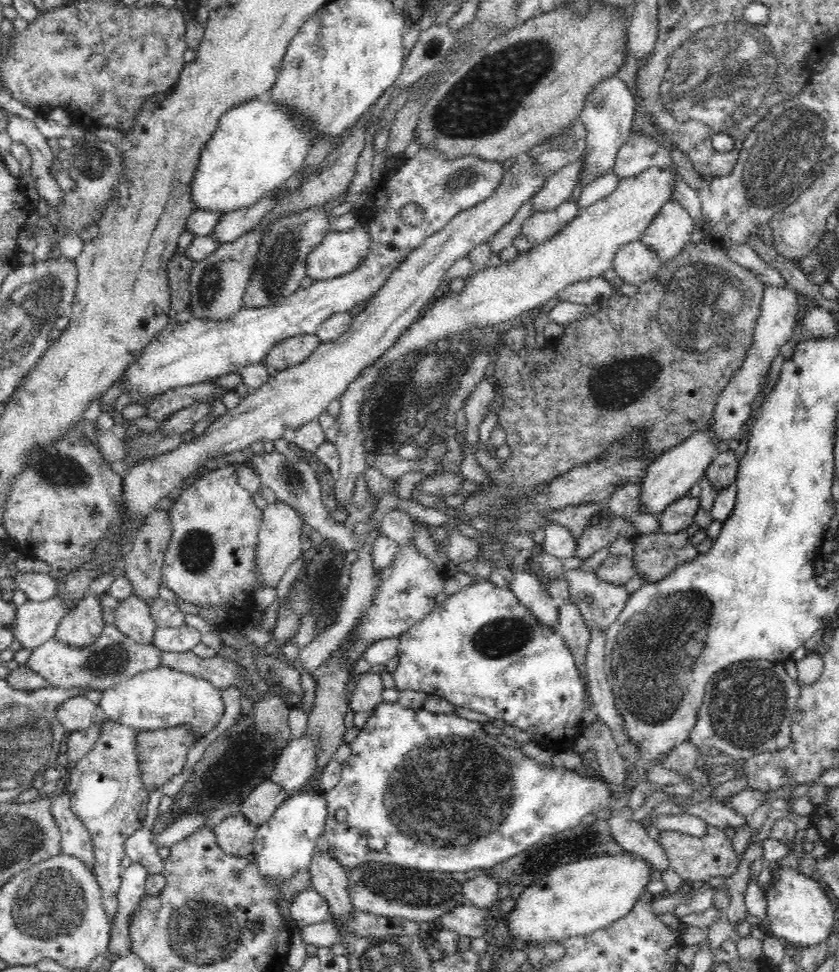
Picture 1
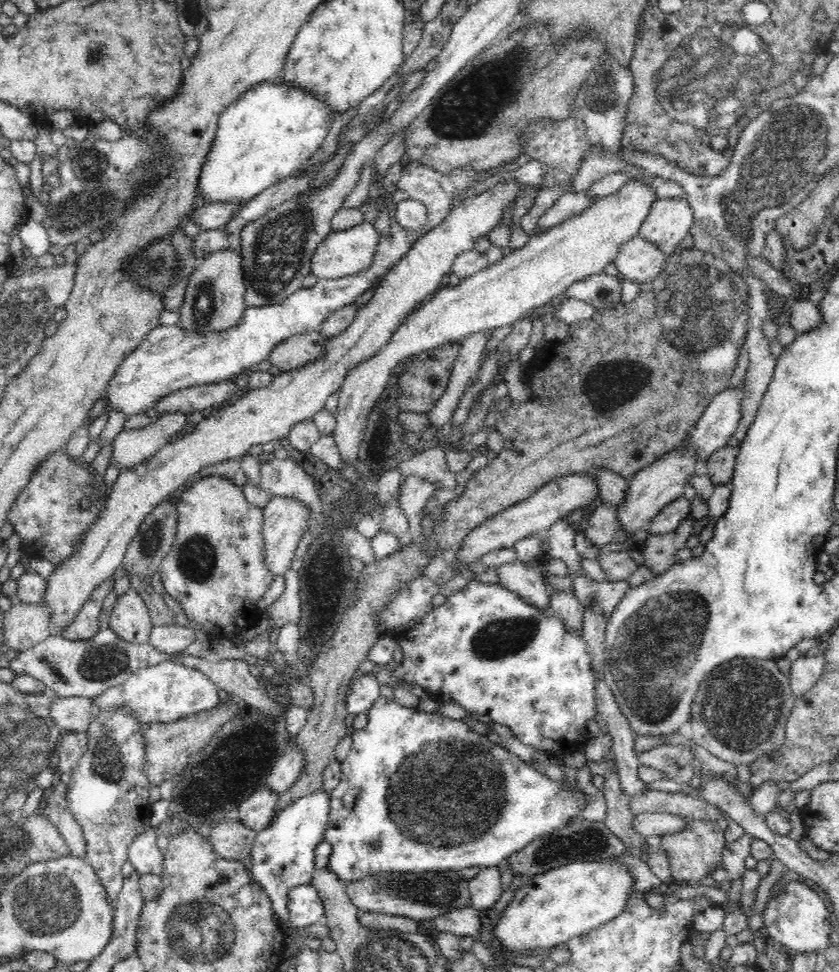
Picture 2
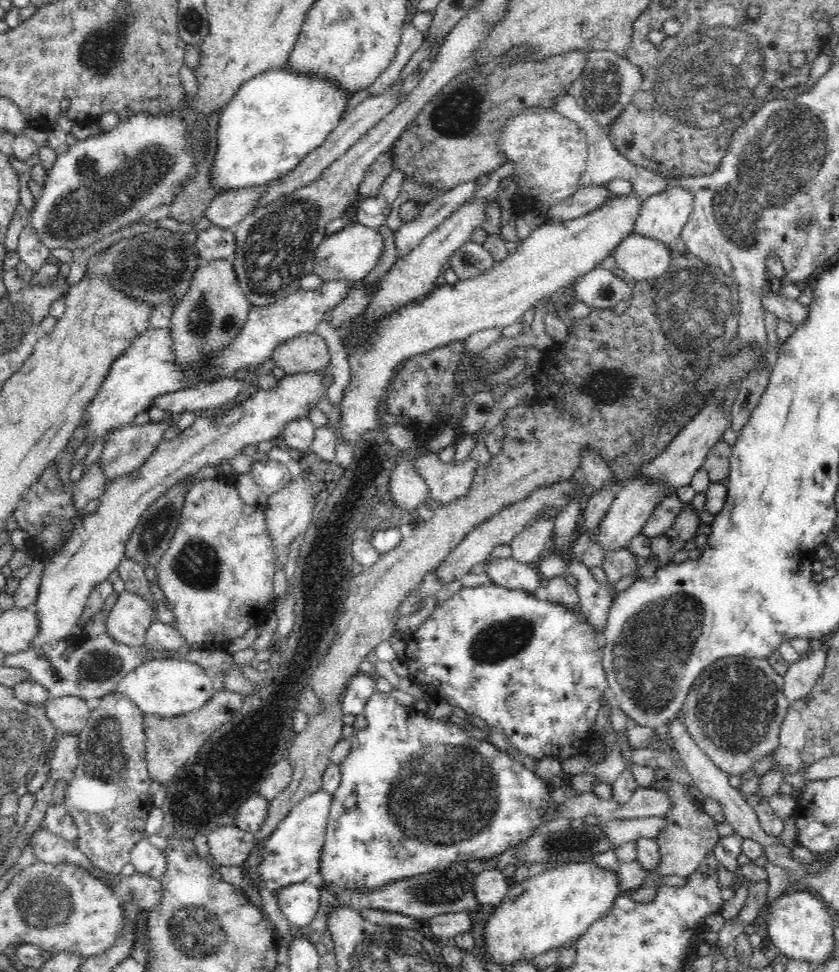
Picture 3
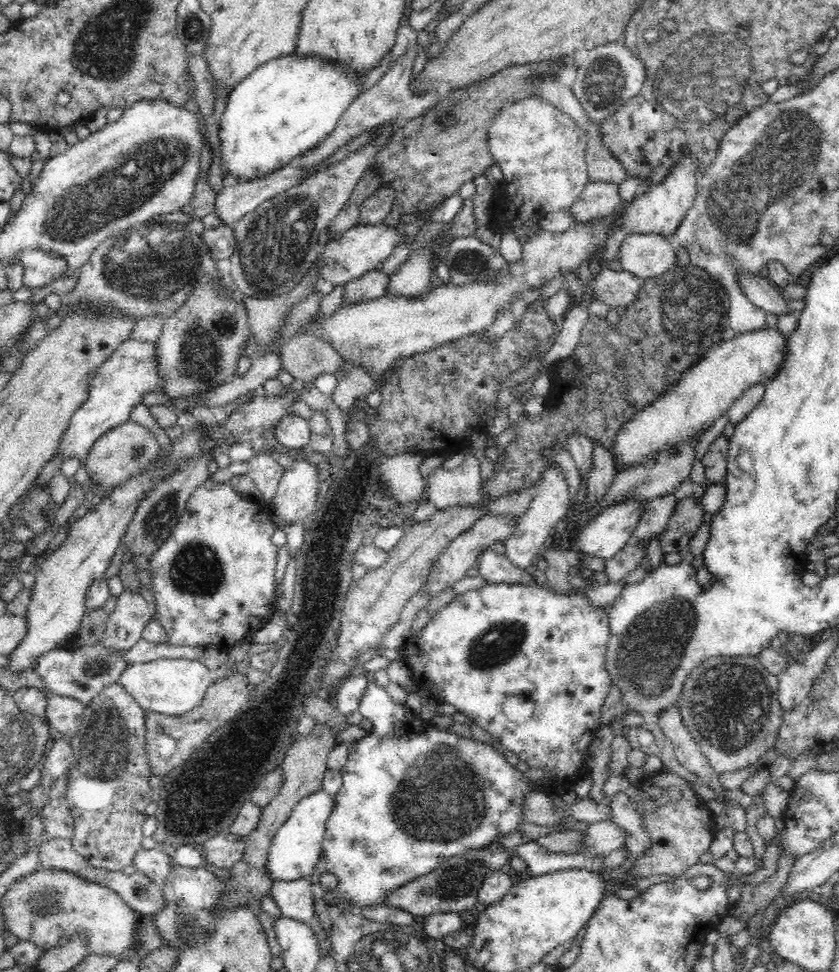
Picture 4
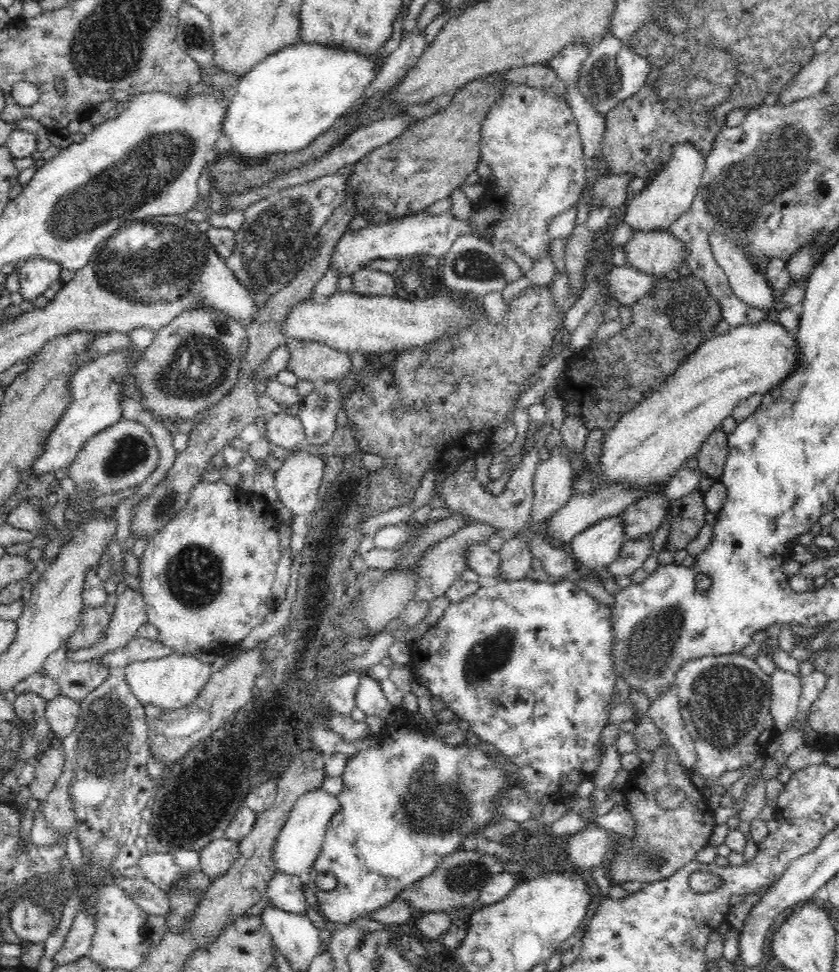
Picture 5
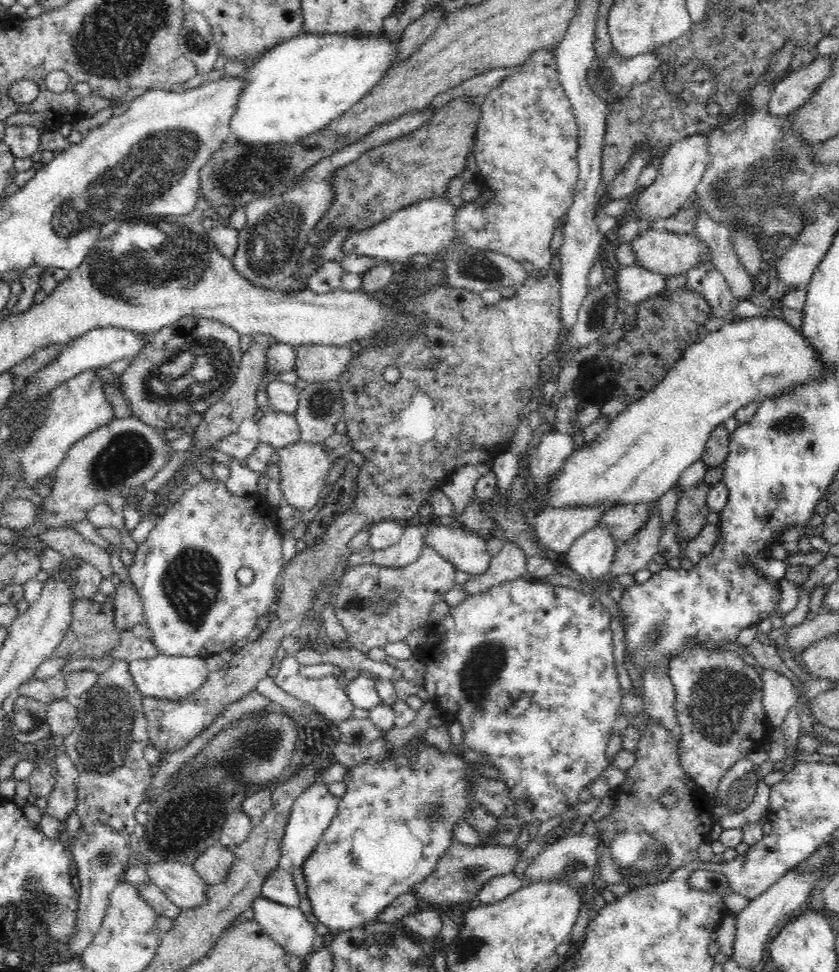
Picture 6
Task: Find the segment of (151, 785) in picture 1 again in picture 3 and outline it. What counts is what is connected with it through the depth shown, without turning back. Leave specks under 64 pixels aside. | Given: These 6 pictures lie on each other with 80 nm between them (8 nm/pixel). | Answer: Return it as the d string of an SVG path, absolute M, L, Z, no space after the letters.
M223 687L215 690L206 706L193 712L174 718L161 718L146 714L143 716L143 728L146 735L147 769L153 781L166 784L170 778L192 758L204 744L204 741L218 728L223 727L243 708L244 695Z

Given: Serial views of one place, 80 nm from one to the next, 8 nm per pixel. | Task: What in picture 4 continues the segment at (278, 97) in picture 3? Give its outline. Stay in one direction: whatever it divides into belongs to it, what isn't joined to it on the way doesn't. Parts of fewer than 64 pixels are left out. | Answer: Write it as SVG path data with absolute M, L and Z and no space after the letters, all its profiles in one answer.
M294 52L263 62L230 92L226 110L219 117L225 176L236 178L238 183L252 182L272 176L284 166L295 165L297 159L316 148L336 129L340 118L361 94L360 80L362 77L354 71L342 69L338 63L318 55L302 57Z

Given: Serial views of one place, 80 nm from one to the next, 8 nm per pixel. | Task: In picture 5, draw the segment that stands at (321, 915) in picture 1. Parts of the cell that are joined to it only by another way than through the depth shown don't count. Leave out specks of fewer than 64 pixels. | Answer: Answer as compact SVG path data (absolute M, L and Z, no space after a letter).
M277 870L266 887L265 895L275 907L306 915L306 907L309 904L302 891L304 881L304 877L288 875Z

